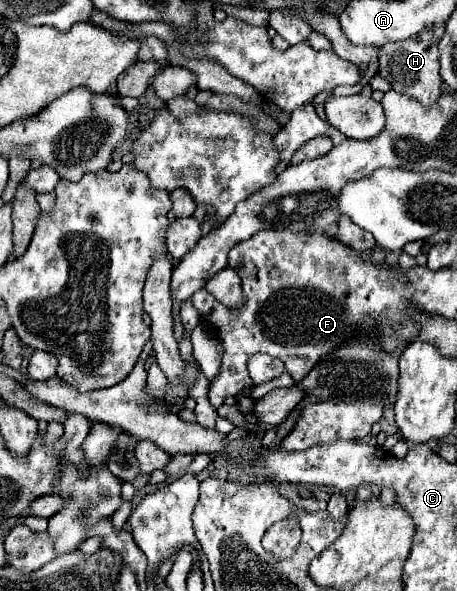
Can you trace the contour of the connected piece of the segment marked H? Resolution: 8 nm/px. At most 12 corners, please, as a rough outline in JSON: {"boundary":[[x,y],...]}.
{"boundary":[[432,28],[380,48],[392,90],[434,104],[440,96]]}

